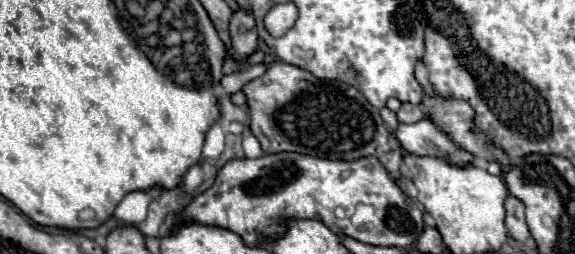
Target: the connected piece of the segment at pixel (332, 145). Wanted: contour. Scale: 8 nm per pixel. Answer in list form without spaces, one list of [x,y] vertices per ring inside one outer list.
[[[275,62],[263,76],[251,80],[243,92],[251,106],[249,128],[265,154],[297,152],[327,160],[359,160],[373,154],[393,180],[401,178],[401,144],[383,124],[379,108],[373,108],[357,88],[317,80],[297,66]]]

